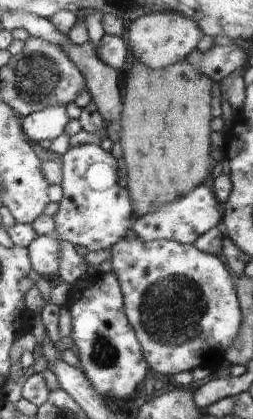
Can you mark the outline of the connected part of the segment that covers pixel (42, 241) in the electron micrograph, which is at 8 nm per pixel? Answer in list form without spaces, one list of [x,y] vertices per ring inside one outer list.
[[[37,236],[29,245],[28,252],[32,268],[48,279],[57,277],[60,265],[60,245],[53,236]]]

